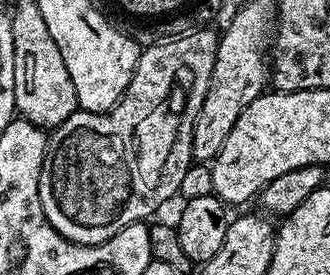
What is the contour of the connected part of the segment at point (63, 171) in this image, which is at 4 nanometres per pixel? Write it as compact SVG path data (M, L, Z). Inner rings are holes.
M213 27L199 28L196 32L189 32L187 36L175 36L173 40L163 40L160 44L151 44L141 49L138 57L138 65L132 74L132 82L128 82L128 90L123 94L111 112L73 112L61 126L49 133L46 146L44 166L40 170L38 185L40 186L40 206L44 206L44 214L48 223L55 228L64 238L68 238L74 244L99 244L108 238L112 238L124 226L145 221L145 216L150 216L165 200L179 195L178 187L184 182L184 174L190 168L194 160L192 150L192 134L194 123L200 114L200 106L208 94L208 86L212 78L212 66L216 62L216 50L218 49L217 31Z

